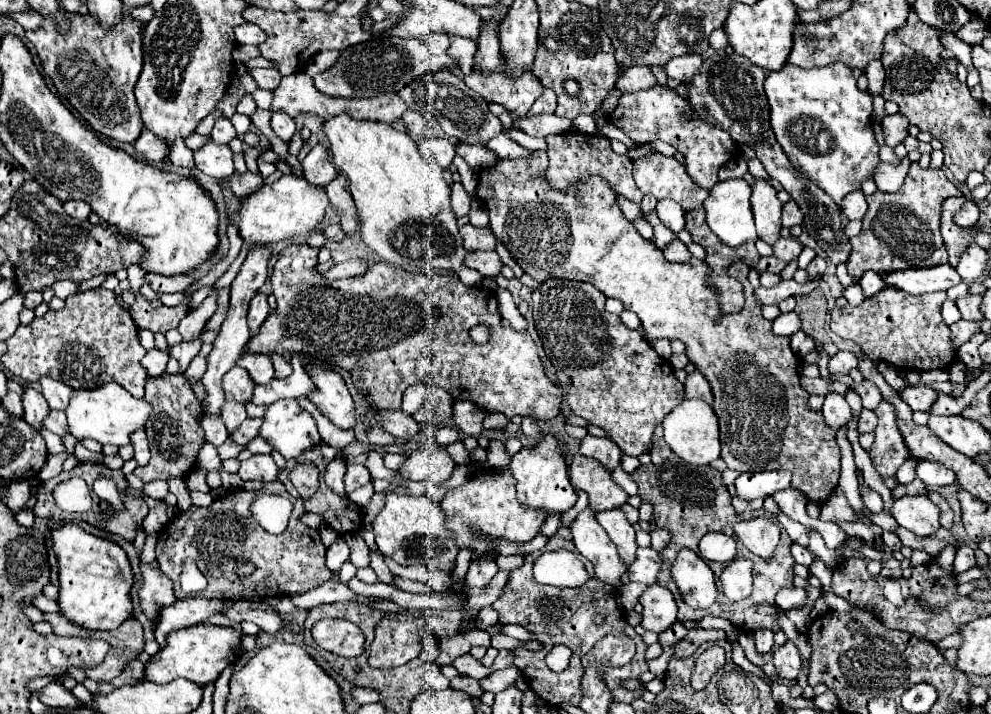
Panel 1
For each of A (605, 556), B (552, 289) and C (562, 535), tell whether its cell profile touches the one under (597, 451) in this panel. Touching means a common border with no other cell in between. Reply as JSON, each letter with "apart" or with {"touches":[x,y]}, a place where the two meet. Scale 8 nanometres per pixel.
{"A":"apart","B":{"touches":[615,443]},"C":"apart"}

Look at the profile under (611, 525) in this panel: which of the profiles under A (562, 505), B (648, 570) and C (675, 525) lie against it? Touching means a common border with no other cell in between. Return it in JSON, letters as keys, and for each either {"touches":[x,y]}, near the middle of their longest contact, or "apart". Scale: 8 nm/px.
{"A":"apart","B":{"touches":[634,559]},"C":"apart"}

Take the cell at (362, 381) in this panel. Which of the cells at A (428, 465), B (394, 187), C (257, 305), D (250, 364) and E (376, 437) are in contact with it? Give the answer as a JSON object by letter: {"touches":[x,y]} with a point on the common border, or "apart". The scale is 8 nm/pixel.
{"A":"apart","B":{"touches":[466,284]},"C":{"touches":[261,324]},"D":{"touches":[256,353]},"E":"apart"}

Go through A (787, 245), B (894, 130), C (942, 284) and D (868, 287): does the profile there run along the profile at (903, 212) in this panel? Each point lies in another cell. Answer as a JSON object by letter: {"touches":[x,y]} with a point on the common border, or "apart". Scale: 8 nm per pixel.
{"A":"apart","B":"apart","C":{"touches":[913,268]},"D":{"touches":[869,270]}}

